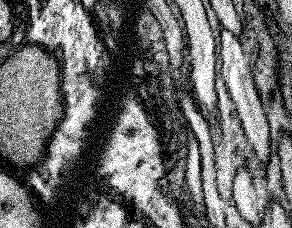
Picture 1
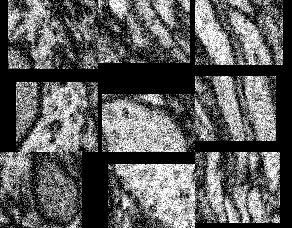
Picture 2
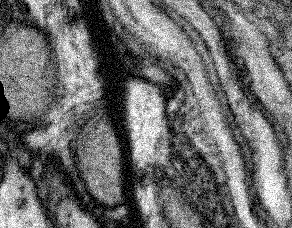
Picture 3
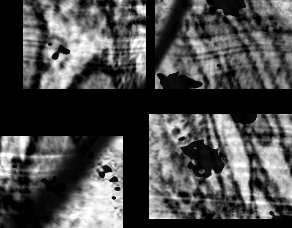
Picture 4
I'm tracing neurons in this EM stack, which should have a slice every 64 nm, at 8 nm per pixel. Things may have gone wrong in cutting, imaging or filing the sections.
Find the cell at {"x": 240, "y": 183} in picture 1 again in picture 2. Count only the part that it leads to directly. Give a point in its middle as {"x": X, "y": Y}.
{"x": 255, "y": 208}

